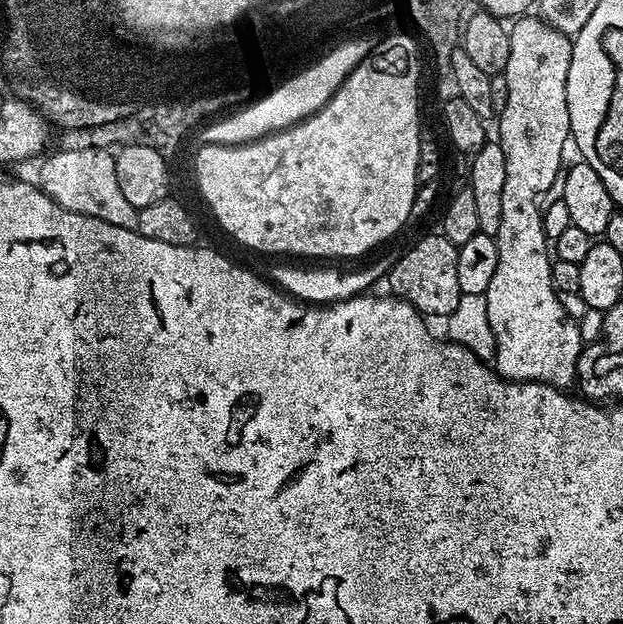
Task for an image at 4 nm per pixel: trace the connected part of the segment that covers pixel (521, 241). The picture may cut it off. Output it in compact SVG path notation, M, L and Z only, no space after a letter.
M519 17L510 24L509 34L509 61L507 67L503 70L502 75L507 82L509 97L505 101L505 109L498 112L499 135L497 142L505 153L505 189L501 193L501 226L497 228L494 241L497 245L497 270L494 271L493 277L489 280L489 289L487 290L487 312L489 313L489 325L495 334L495 358L493 360L494 370L503 379L512 379L514 383L547 383L550 387L560 389L570 388L570 383L576 382L577 376L575 366L579 360L579 354L582 353L585 346L579 332L578 322L572 318L569 313L562 308L559 300L559 292L555 290L551 280L551 265L553 262L552 252L549 250L549 240L545 229L543 228L543 195L549 189L554 179L561 175L561 168L564 166L561 161L561 149L565 146L565 141L571 138L571 126L569 125L569 105L567 104L567 82L569 81L569 65L571 64L571 45L572 36L561 33L551 24L546 23L541 17L527 19L531 17Z

